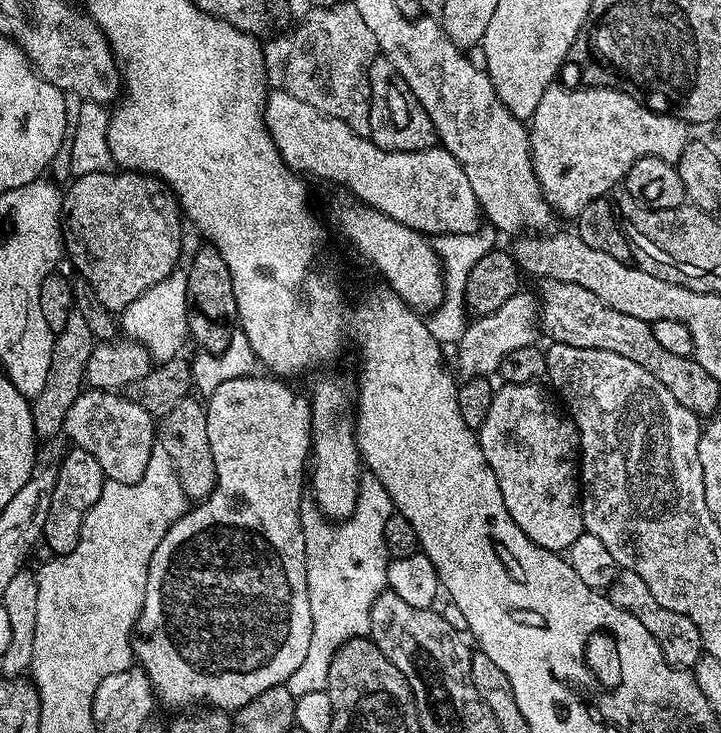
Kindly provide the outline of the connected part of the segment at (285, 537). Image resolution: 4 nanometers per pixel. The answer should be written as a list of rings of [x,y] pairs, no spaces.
[[[253,374],[242,378],[230,378],[222,382],[222,386],[211,389],[207,394],[206,434],[210,437],[210,454],[214,454],[214,470],[216,486],[207,500],[199,501],[189,507],[168,533],[158,542],[158,550],[154,550],[154,558],[150,558],[148,577],[146,578],[146,594],[140,618],[134,629],[134,656],[139,667],[148,675],[152,684],[155,699],[172,708],[180,708],[183,704],[192,704],[195,700],[205,700],[205,705],[221,710],[235,710],[246,706],[262,690],[270,690],[279,684],[287,684],[290,674],[302,666],[306,658],[306,650],[310,646],[312,619],[310,618],[310,598],[306,586],[306,557],[304,554],[304,527],[300,524],[302,507],[300,495],[306,492],[306,465],[310,460],[312,447],[312,409],[309,401],[304,400],[292,388],[287,388],[285,381],[271,375]]]

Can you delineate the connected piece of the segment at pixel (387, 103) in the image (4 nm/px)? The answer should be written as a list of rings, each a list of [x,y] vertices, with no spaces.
[[[389,60],[372,61],[368,67],[368,85],[372,95],[368,136],[379,148],[387,152],[421,152],[437,147],[436,131],[426,110],[422,110],[418,98],[414,98],[410,86]]]

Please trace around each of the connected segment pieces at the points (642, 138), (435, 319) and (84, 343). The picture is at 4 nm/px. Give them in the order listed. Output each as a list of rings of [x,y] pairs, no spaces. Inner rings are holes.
[[[553,82],[542,94],[542,102],[538,102],[538,110],[534,110],[530,118],[528,151],[532,154],[532,170],[538,180],[540,192],[557,217],[575,218],[582,214],[582,210],[586,210],[586,206],[590,206],[590,202],[607,197],[623,181],[636,160],[653,156],[662,158],[667,164],[675,164],[690,142],[690,128],[683,120],[677,120],[671,114],[659,116],[658,113],[643,108],[631,96],[631,91],[624,91],[628,90],[621,90],[616,86],[566,88],[559,82]]]
[[[480,226],[474,232],[446,234],[435,237],[431,241],[432,248],[440,260],[440,266],[444,270],[444,297],[436,307],[436,311],[427,317],[426,323],[430,334],[441,346],[455,345],[463,334],[466,327],[464,291],[466,290],[466,282],[470,278],[470,270],[474,270],[478,261],[486,258],[486,254],[497,247],[496,239],[498,239],[498,233],[495,228]]]
[[[72,311],[70,318],[66,318],[66,326],[62,326],[62,330],[55,333],[52,341],[52,357],[46,374],[46,386],[42,386],[42,394],[38,394],[31,401],[37,437],[59,437],[63,433],[66,414],[85,387],[86,371],[93,347],[94,341],[82,314]]]

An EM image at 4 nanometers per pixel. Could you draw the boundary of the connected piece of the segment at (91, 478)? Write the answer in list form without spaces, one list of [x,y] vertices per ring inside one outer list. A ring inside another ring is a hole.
[[[75,446],[69,449],[64,461],[56,468],[54,494],[50,498],[42,537],[52,554],[60,558],[67,556],[70,550],[74,550],[74,546],[78,546],[84,516],[92,509],[94,502],[98,502],[98,494],[102,494],[102,486],[106,482],[102,466],[98,466],[98,458],[94,458],[94,454],[86,454],[86,450]]]

